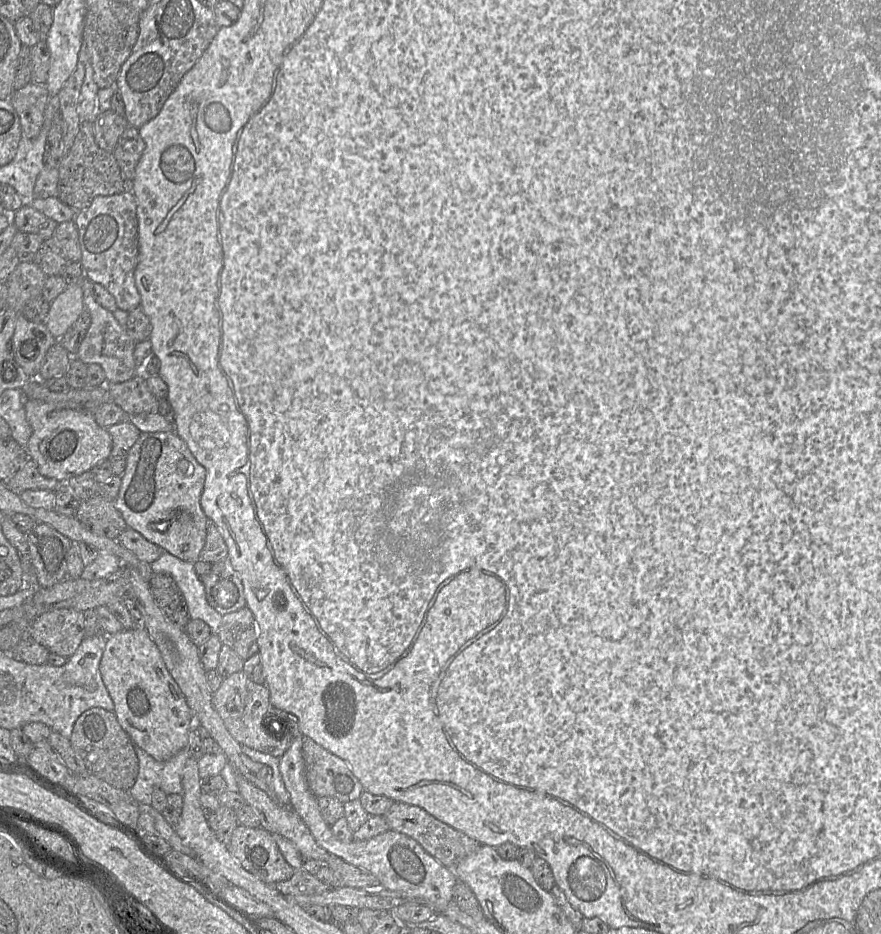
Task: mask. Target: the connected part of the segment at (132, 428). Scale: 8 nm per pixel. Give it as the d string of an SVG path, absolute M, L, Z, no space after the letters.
M130 421L117 423L108 428L112 437L112 451L108 460L111 462L113 473L122 476L126 467L129 450L139 438L141 431Z

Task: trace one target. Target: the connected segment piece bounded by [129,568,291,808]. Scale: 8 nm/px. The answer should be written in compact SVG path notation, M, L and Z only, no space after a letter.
M129 568L129 570L130 593L135 597L139 604L139 609L142 613L141 625L157 645L166 668L183 693L187 705L194 716L194 723L201 724L210 733L219 749L226 755L229 764L234 767L236 773L241 774L253 785L266 792L275 803L283 807L291 808L291 799L289 804L286 804L275 798L272 771L270 767L250 759L243 752L241 744L233 738L225 727L223 720L213 706L213 693L207 684L206 670L201 663L198 646L195 645L187 635L185 628L180 628L164 616L154 601L149 582L141 577L136 568Z

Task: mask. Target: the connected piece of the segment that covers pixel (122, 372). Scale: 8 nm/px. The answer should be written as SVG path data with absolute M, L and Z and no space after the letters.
M84 278L80 283L83 289L85 310L90 314L91 324L75 356L85 364L98 364L102 367L106 384L121 383L138 374L134 358L136 342L128 334L126 326L118 323L113 313L102 307L94 298L93 283Z

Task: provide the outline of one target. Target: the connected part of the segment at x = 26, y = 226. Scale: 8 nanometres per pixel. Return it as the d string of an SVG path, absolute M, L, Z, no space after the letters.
M29 202L11 215L19 232L34 233L43 239L53 238L58 223L35 209Z

